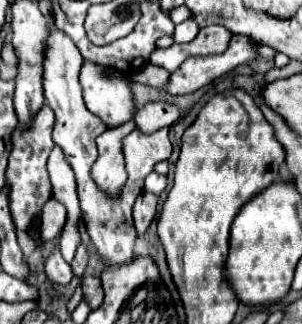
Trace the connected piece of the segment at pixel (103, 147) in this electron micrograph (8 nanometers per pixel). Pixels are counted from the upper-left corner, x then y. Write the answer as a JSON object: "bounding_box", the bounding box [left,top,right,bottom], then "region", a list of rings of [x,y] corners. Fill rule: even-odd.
{"bounding_box":[91,120,135,199],"region":[[[131,120],[115,128],[110,128],[96,138],[99,159],[95,161],[91,175],[93,181],[105,191],[111,199],[121,195],[121,189],[127,181],[124,157],[122,153],[123,138],[135,129]]]}

